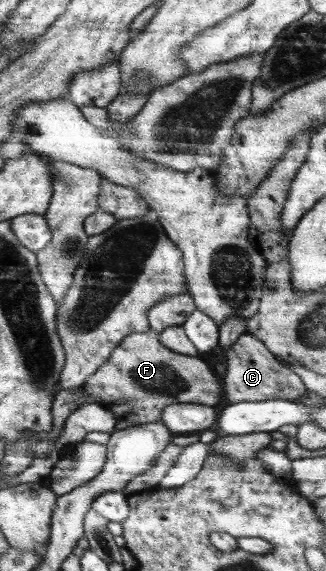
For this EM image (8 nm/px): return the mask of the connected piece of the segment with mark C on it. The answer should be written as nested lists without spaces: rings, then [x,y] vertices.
[[[245,332],[226,351],[227,372],[224,375],[224,401],[229,405],[241,402],[285,400],[300,401],[308,391],[295,371],[278,361],[275,354],[259,338]]]

